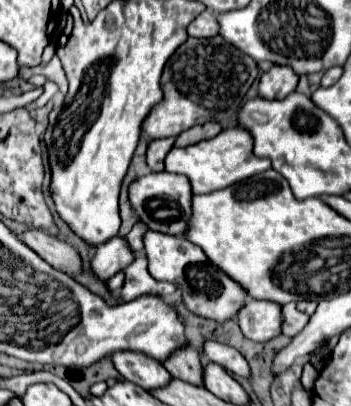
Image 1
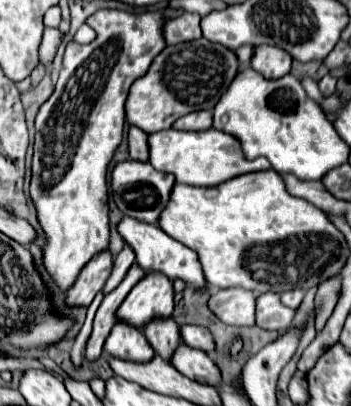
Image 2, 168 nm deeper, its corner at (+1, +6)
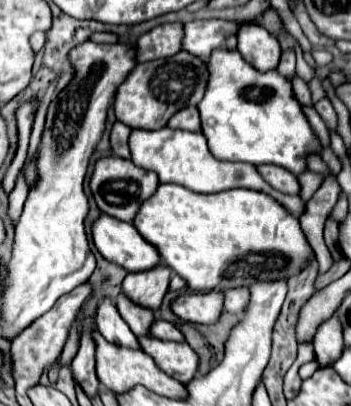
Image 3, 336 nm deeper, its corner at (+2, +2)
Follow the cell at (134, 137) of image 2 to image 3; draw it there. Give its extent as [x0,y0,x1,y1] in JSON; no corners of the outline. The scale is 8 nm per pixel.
[110,122,130,158]

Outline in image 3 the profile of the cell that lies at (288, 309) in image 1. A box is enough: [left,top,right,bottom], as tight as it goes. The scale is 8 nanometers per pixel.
[220,288,250,314]

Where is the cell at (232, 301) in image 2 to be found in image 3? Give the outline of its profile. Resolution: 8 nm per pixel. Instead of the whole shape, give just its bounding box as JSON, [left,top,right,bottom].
[170,294,222,324]

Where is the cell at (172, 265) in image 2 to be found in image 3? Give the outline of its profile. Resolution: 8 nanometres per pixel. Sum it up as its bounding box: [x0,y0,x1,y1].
[92,214,162,272]

